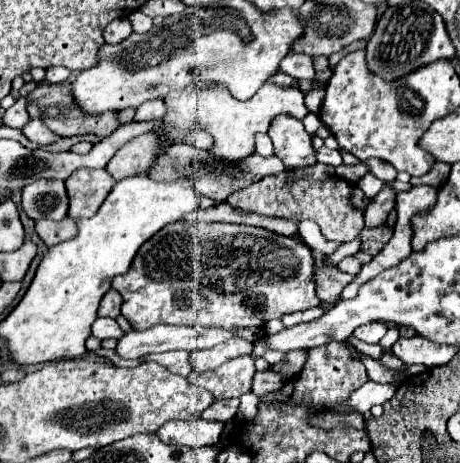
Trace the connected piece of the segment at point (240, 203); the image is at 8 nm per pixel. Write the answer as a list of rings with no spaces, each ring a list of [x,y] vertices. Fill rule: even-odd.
[[[285,168],[277,176],[265,176],[251,186],[233,192],[227,202],[241,210],[251,210],[267,216],[281,216],[291,220],[313,220],[319,224],[323,236],[335,242],[349,242],[359,236],[363,230],[363,212],[357,210],[351,202],[351,184],[339,176],[315,180],[309,176],[299,176],[299,168]]]

